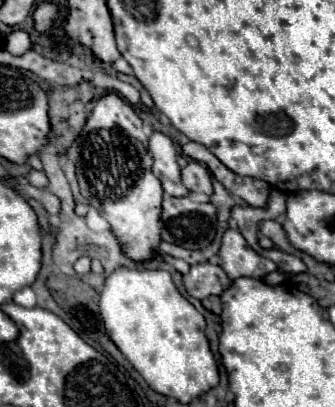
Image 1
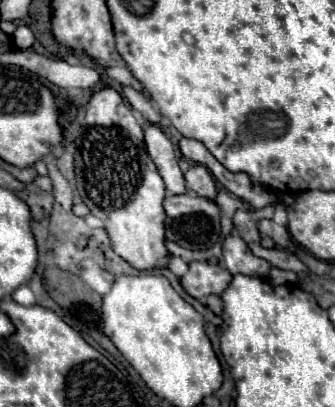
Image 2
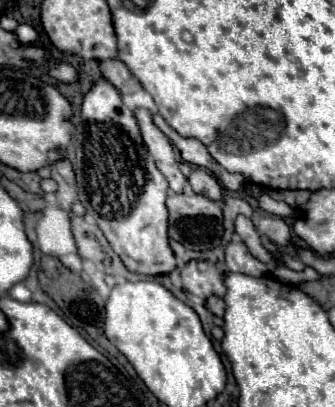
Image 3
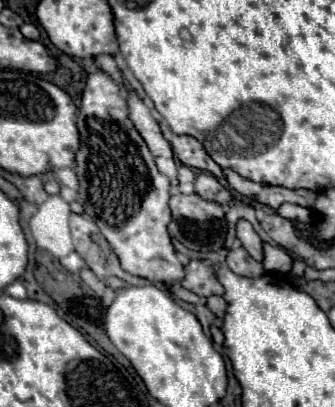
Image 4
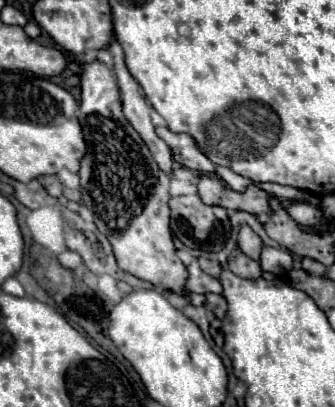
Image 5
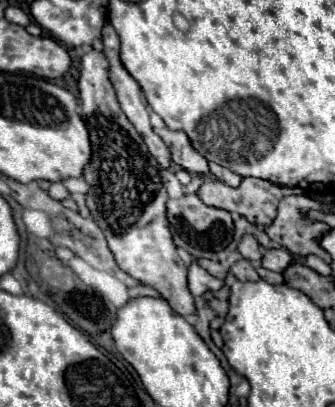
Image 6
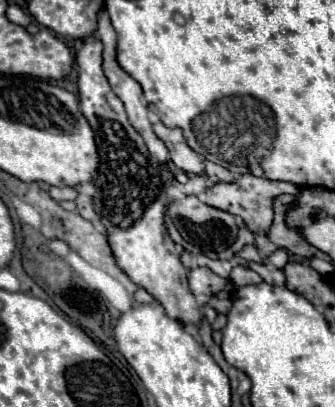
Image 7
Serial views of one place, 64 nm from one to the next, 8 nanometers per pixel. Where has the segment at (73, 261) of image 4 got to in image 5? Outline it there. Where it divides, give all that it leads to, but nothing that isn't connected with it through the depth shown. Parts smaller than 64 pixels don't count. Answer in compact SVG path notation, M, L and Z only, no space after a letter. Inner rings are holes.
M62 252L60 256L58 256L58 260L60 260L60 264L64 266L64 268L70 268L70 270L76 270L80 264L82 264L82 260L80 260L80 256L76 254L76 252Z

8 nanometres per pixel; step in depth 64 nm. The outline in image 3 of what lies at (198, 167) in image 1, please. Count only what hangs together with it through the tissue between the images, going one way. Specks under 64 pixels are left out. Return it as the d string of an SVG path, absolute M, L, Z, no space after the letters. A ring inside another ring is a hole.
M194 168L194 170L190 172L190 176L188 176L188 184L192 186L192 190L194 190L196 194L208 196L208 198L214 200L214 202L222 202L222 198L224 198L222 186L220 186L218 180L216 180L210 172L206 172L206 170Z

